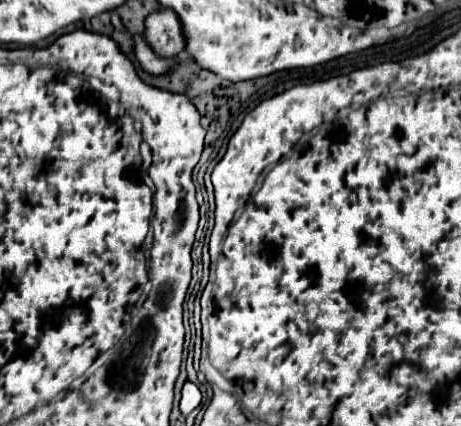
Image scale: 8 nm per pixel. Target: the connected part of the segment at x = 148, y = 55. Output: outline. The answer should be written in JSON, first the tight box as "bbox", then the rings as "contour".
{"bbox":[134,35,170,75],"contour":[[[134,35],[134,55],[142,67],[142,71],[150,73],[150,75],[164,75],[170,71],[170,61],[158,57],[152,47],[148,45],[148,41],[144,39],[144,35]]]}

